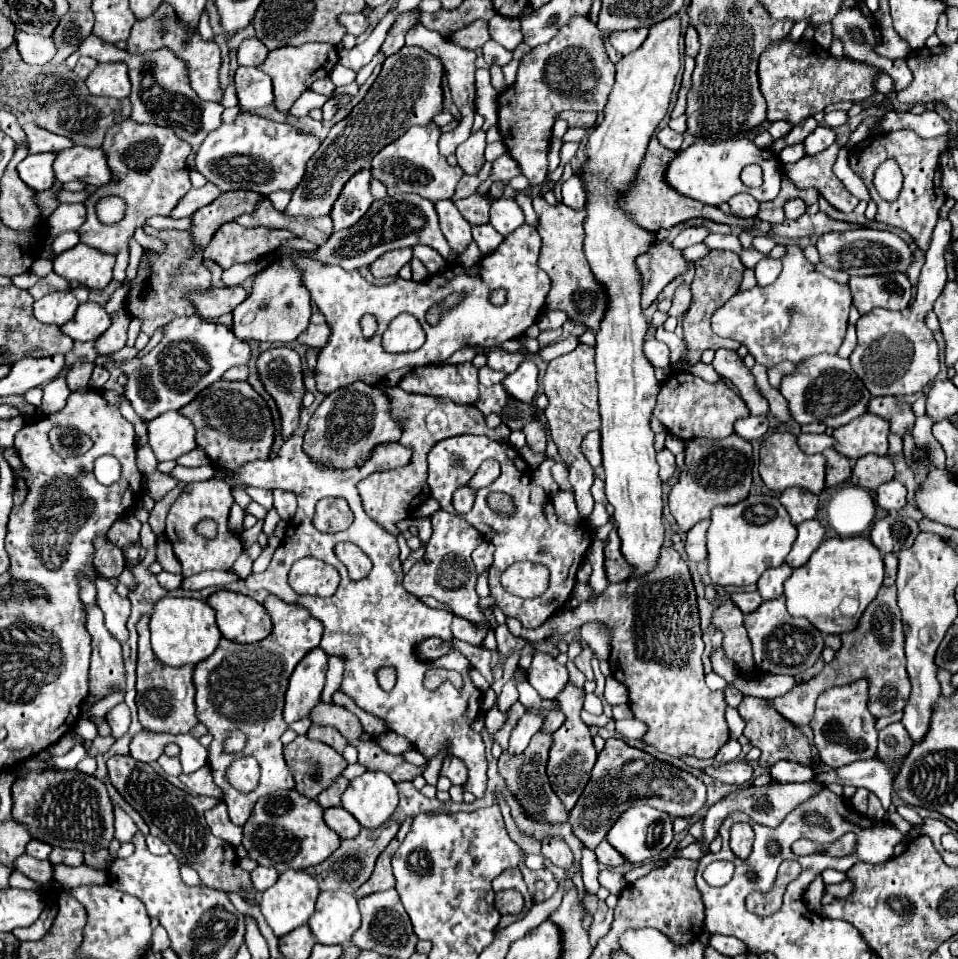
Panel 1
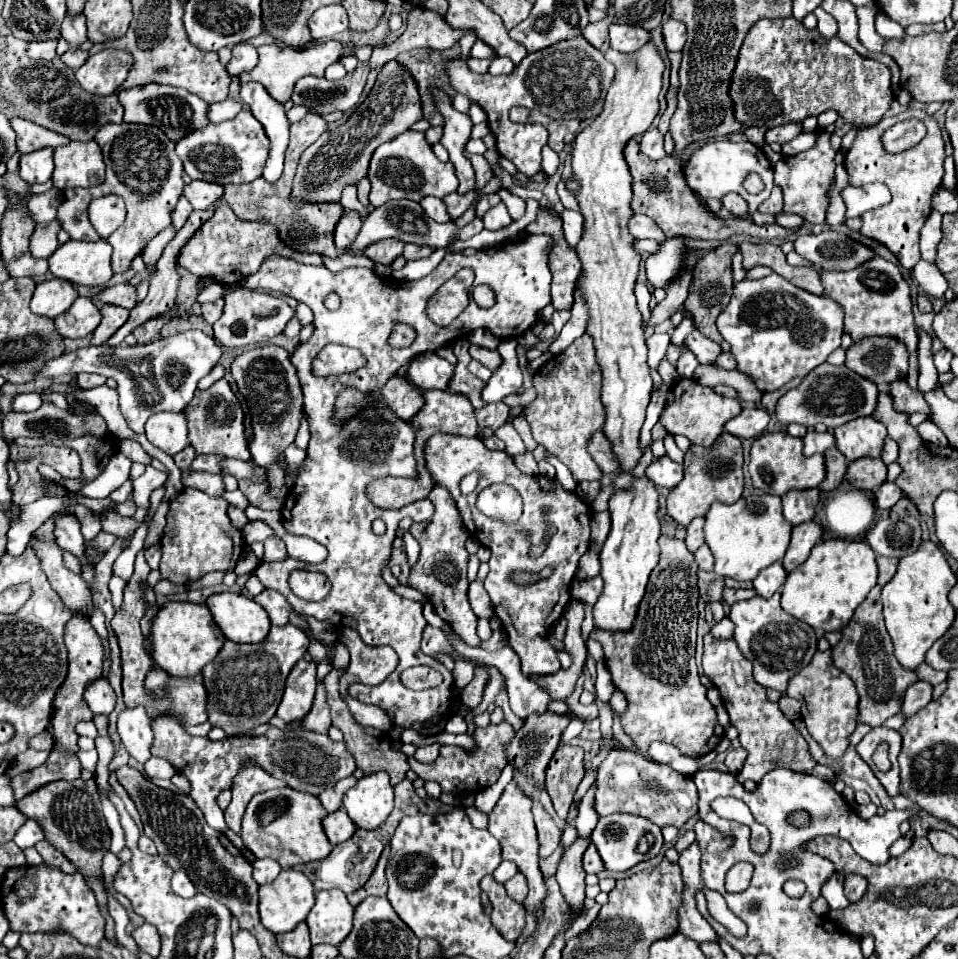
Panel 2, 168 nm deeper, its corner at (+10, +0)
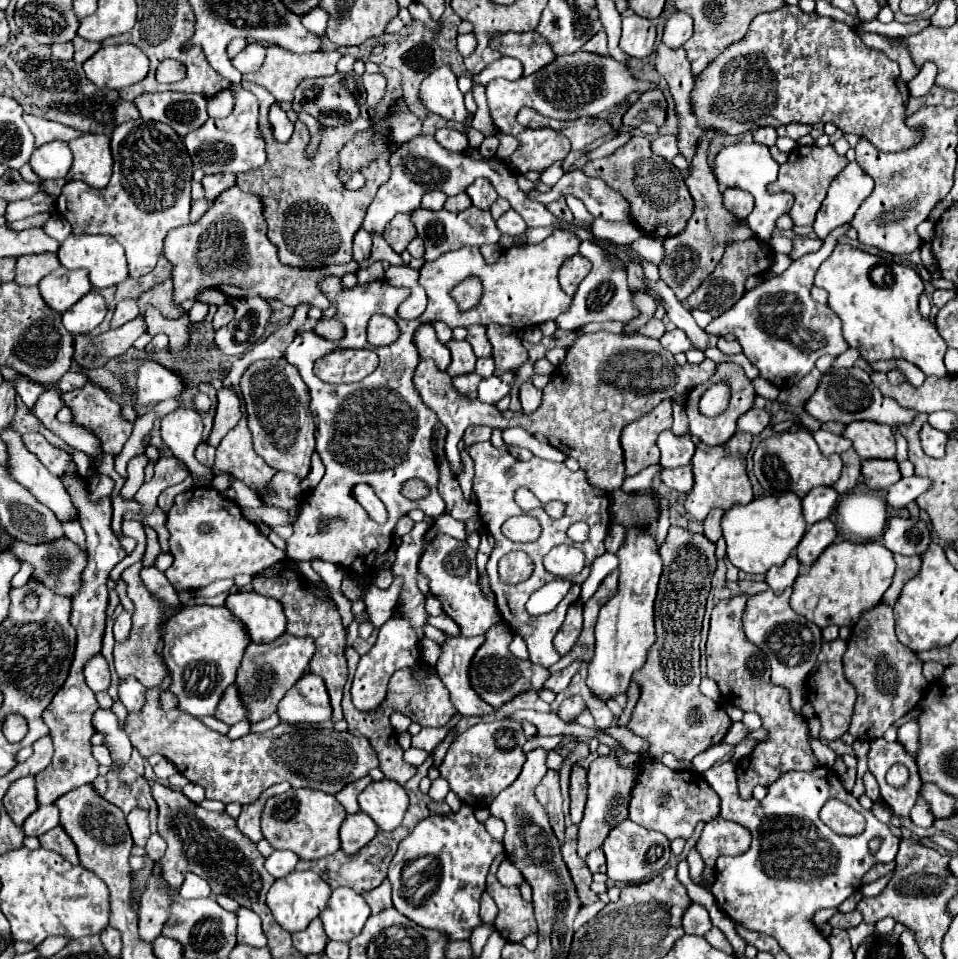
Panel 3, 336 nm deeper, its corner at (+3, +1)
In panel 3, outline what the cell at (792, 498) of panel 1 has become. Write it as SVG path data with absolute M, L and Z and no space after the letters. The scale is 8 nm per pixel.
M818 486L812 488L804 498L802 498L802 514L808 526L814 522L820 522L830 516L832 508L836 506L836 490L830 486Z

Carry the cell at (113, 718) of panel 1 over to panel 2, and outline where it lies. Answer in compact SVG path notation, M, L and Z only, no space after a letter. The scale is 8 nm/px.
M97 677L85 687L85 701L95 715L109 715L115 707L115 693L105 677Z

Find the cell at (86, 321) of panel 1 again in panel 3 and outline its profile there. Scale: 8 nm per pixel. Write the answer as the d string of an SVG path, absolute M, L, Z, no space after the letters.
M90 290L64 314L64 326L70 334L88 334L92 332L106 316L106 302L100 294Z

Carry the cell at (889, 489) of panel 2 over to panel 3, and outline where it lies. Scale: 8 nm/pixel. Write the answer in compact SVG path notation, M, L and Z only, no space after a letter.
M918 476L900 478L896 484L892 484L886 490L886 502L892 508L904 508L906 504L914 502L922 492L926 492L928 488L930 488L928 478L918 478Z

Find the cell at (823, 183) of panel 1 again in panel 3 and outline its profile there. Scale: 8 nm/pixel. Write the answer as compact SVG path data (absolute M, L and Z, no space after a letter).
M796 146L790 154L786 164L780 166L778 180L774 184L774 192L790 192L794 196L794 206L790 210L790 218L798 226L812 226L816 212L820 210L822 200L826 198L830 182L838 176L838 172L848 164L844 156L838 156L832 146L818 148L818 146Z

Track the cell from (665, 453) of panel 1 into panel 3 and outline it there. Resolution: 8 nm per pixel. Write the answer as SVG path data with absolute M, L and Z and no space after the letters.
M678 466L678 468L664 468L660 472L660 478L666 486L678 490L678 492L690 492L694 478L692 478L692 466Z

